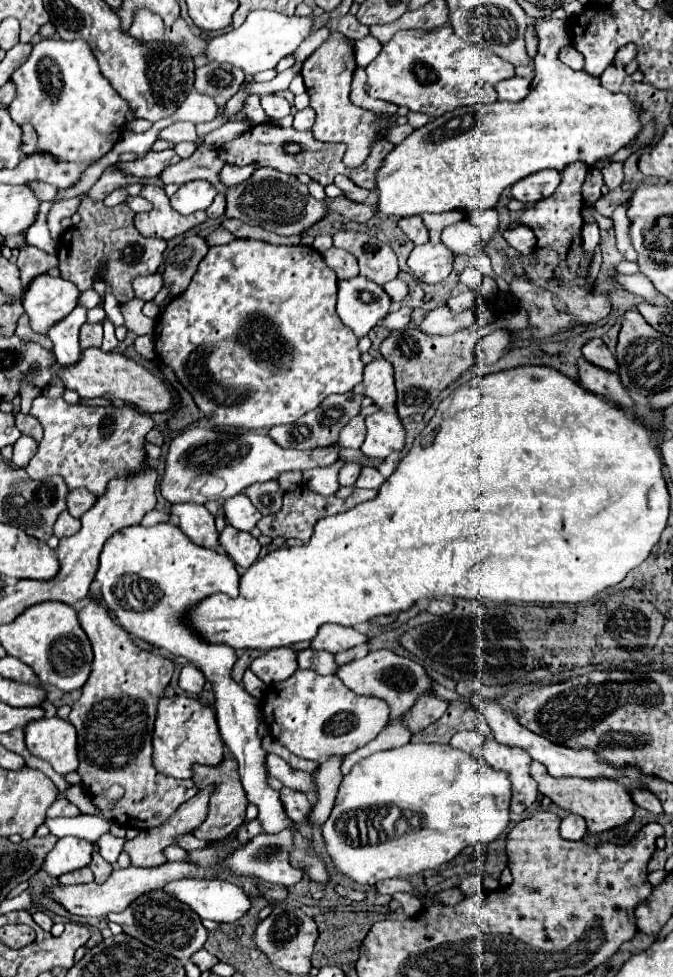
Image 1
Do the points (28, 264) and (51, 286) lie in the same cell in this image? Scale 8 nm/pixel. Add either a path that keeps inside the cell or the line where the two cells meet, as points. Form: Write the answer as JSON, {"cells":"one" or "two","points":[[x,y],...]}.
{"cells":"two","points":[[22,295],[25,292],[27,292],[28,287],[32,284],[32,281],[36,280],[36,277],[43,276],[43,274],[47,274]]}

